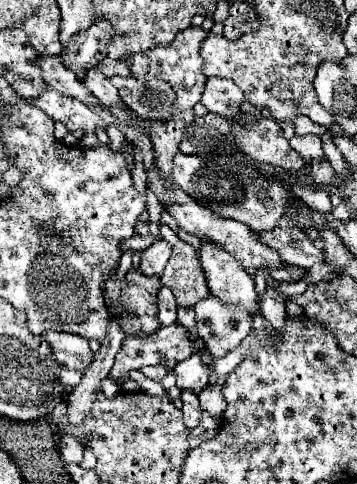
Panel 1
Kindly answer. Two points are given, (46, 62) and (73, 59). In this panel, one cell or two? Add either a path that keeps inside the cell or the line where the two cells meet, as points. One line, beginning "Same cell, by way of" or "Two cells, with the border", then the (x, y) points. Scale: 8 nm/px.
Two cells, with the border (60, 56), (62, 62), (64, 63), (64, 66), (76, 75), (76, 80), (83, 81)

